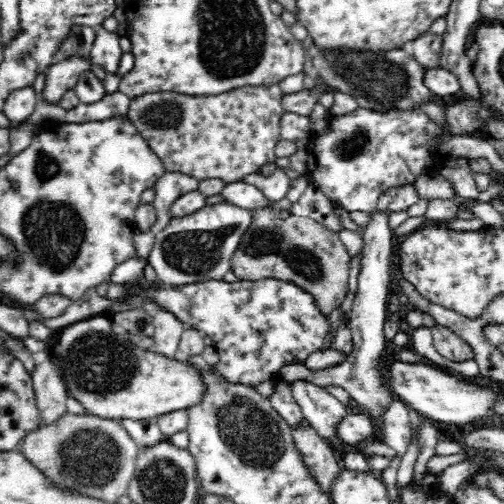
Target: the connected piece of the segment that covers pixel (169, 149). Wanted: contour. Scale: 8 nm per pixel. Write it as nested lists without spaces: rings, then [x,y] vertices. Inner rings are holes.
[[[246,86],[244,89],[232,90],[227,93],[213,95],[213,96],[201,96],[201,95],[186,95],[178,93],[177,91],[155,91],[154,93],[147,93],[139,95],[131,100],[129,106],[129,113],[126,118],[129,120],[138,135],[142,137],[142,140],[146,141],[146,145],[154,151],[158,160],[162,161],[162,168],[171,173],[186,174],[196,181],[204,179],[218,178],[218,180],[225,184],[232,184],[234,182],[242,181],[245,176],[252,173],[258,173],[261,166],[274,163],[277,156],[274,152],[274,146],[276,142],[280,140],[279,127],[280,118],[285,114],[285,110],[280,105],[283,93],[279,90],[279,86]]]

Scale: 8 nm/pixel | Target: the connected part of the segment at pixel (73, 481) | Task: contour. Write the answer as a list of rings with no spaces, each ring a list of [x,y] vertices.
[[[67,412],[56,422],[30,431],[17,450],[62,487],[68,486],[70,490],[106,502],[117,502],[120,496],[127,495],[140,448],[129,431],[116,422]]]

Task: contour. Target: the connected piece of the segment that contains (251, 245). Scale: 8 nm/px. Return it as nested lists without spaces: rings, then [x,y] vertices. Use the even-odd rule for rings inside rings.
[[[272,205],[251,210],[250,226],[230,258],[231,270],[238,279],[282,278],[296,282],[314,295],[317,305],[329,317],[348,294],[348,263],[352,256],[338,231],[326,228],[313,218],[290,214],[282,219],[278,213],[279,209]]]

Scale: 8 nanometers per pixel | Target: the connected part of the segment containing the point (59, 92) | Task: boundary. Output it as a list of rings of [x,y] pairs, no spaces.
[[[80,55],[69,56],[68,59],[51,65],[46,72],[46,82],[42,92],[44,101],[58,104],[68,90],[76,87],[81,74],[91,71],[91,65],[91,61]]]

